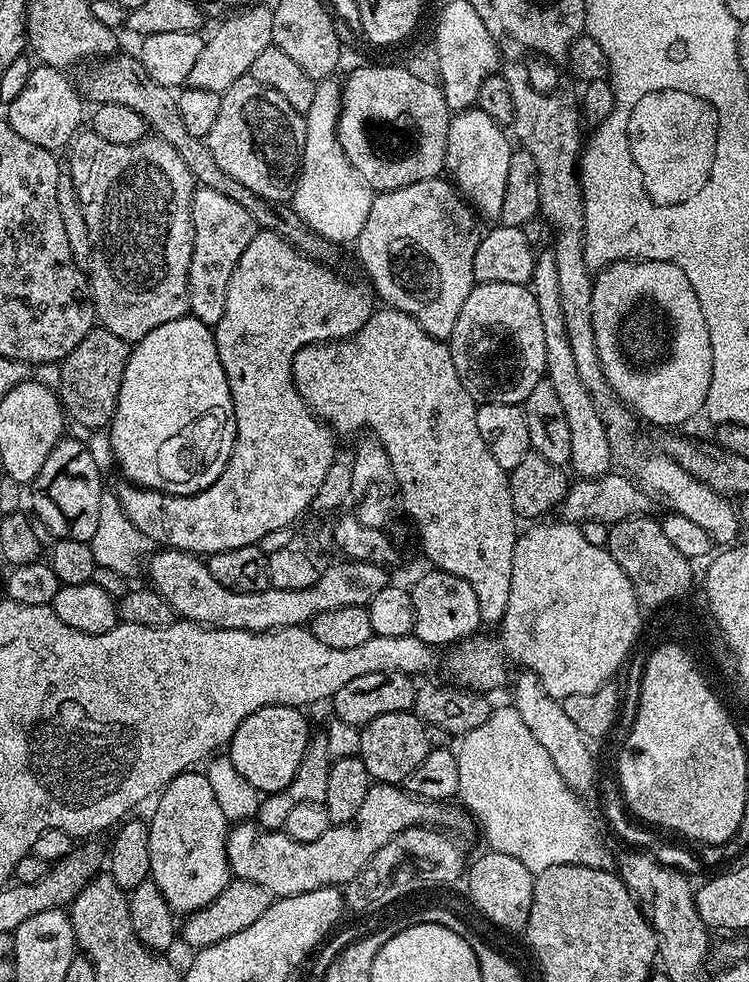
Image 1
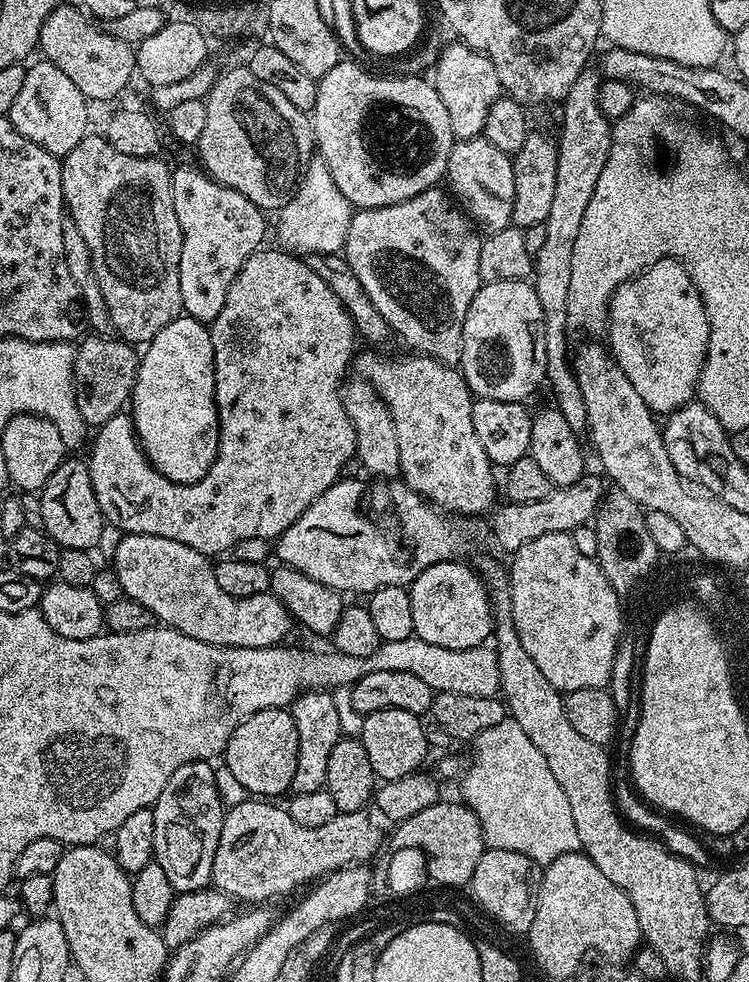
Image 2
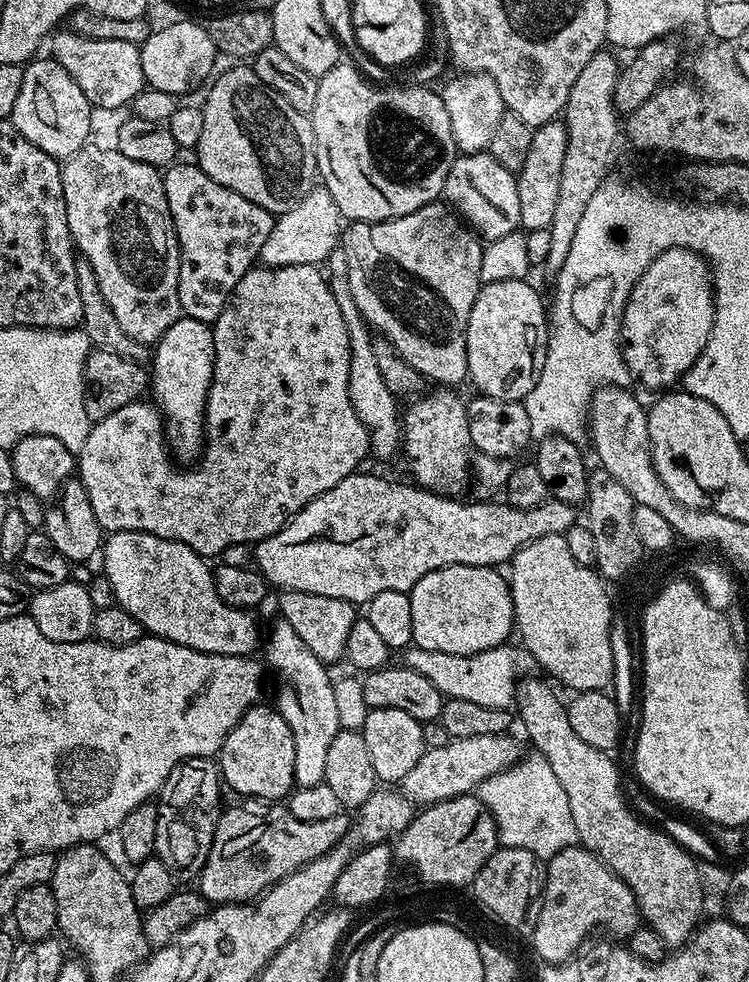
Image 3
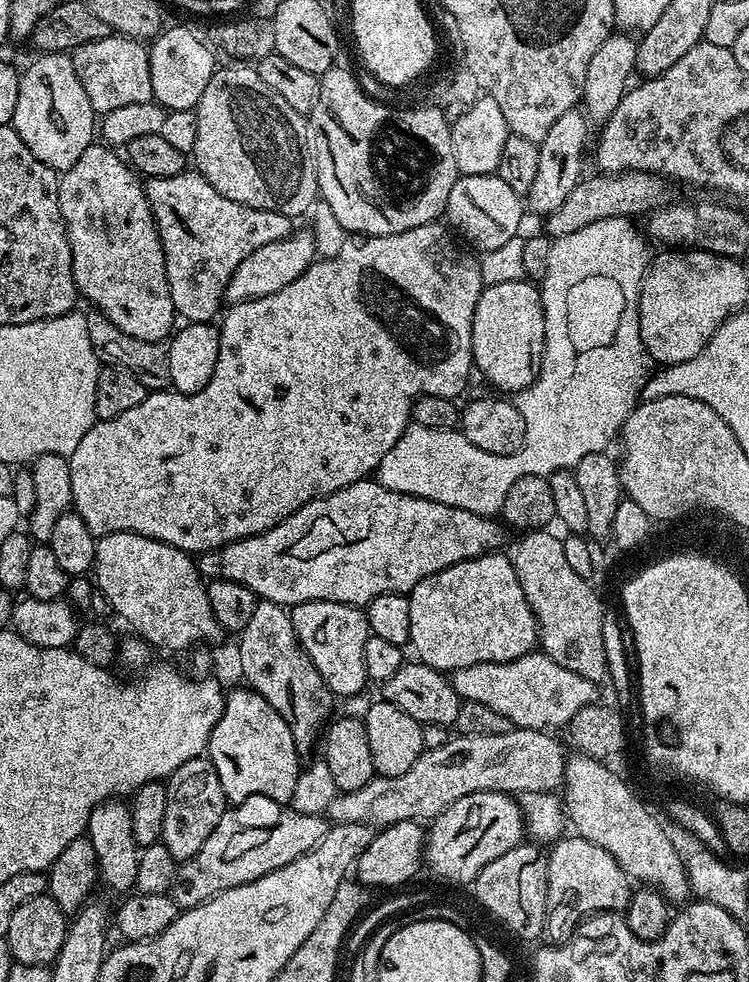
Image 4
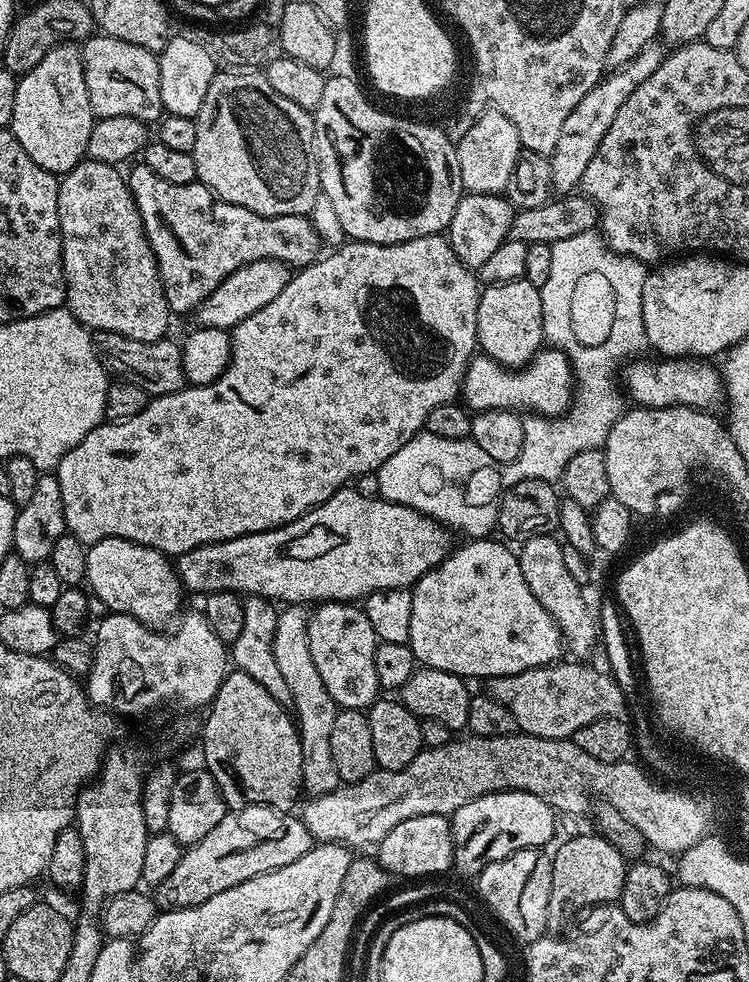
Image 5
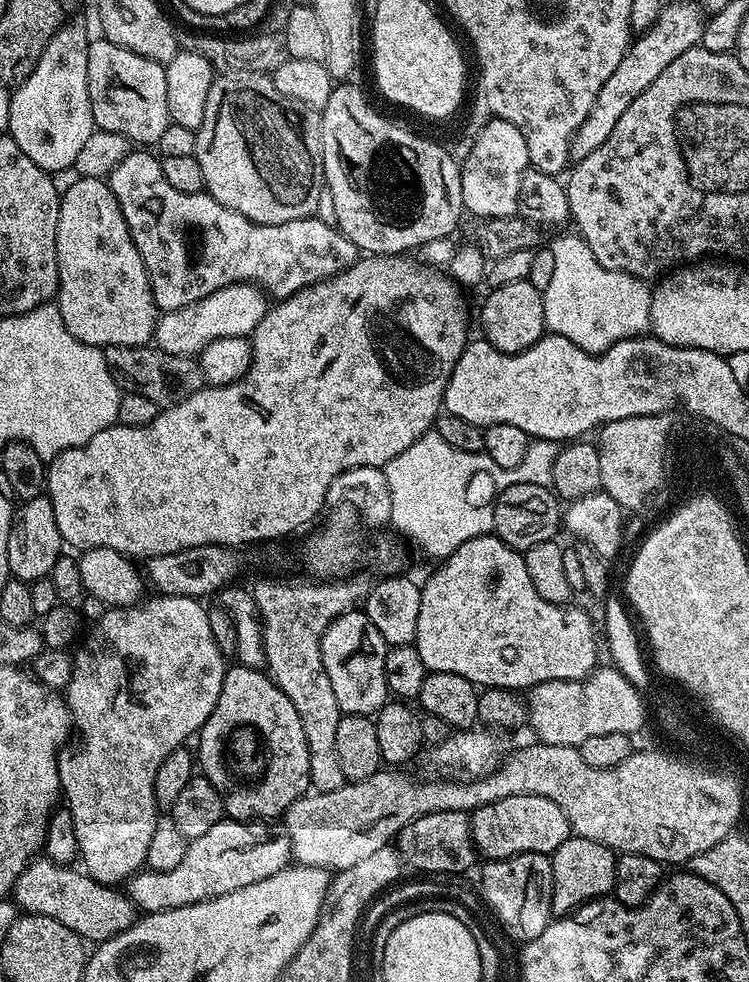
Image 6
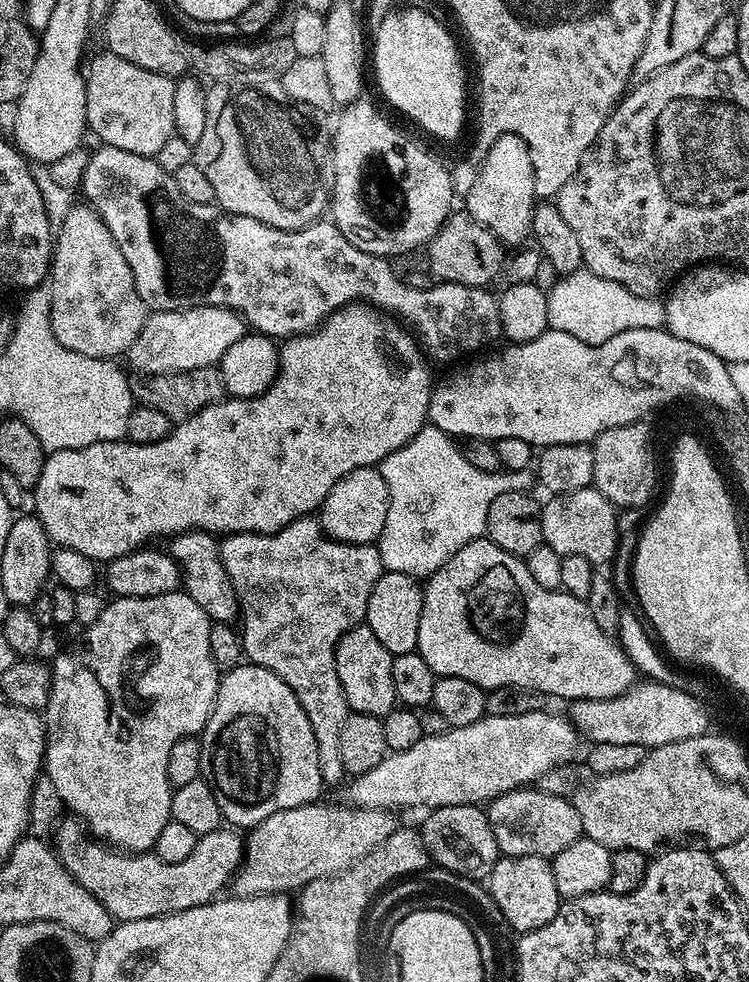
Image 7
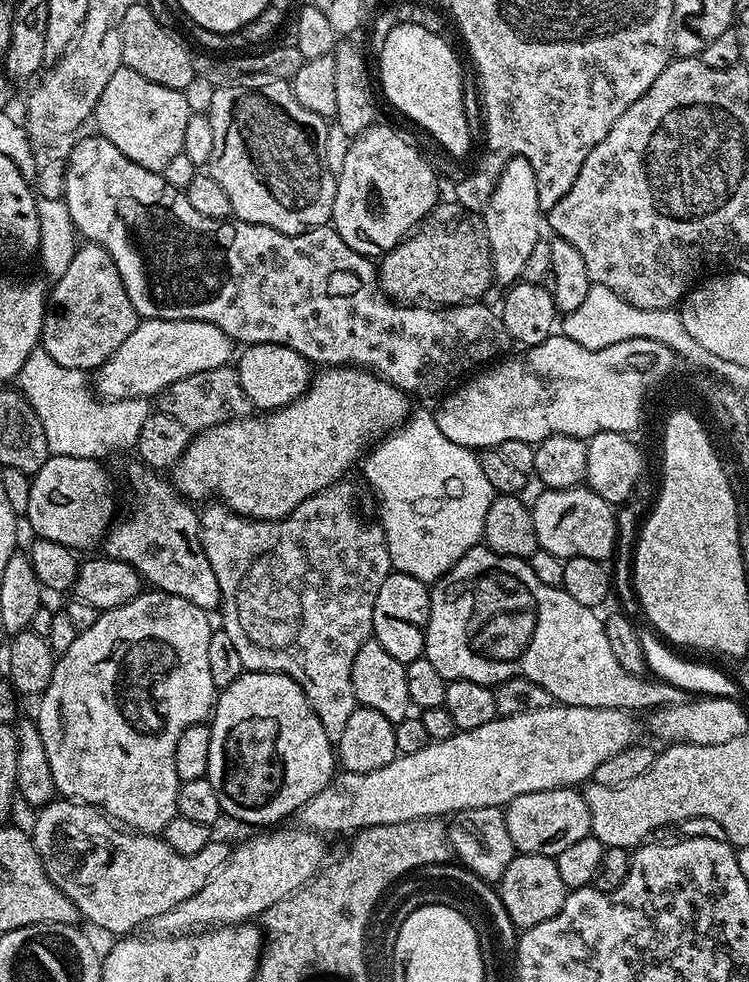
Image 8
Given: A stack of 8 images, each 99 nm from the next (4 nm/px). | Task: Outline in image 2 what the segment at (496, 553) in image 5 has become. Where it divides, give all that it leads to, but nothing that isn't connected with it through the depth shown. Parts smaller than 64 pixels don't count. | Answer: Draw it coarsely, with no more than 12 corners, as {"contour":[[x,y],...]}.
{"contour":[[438,562],[408,588],[414,635],[446,650],[493,635],[479,571]]}

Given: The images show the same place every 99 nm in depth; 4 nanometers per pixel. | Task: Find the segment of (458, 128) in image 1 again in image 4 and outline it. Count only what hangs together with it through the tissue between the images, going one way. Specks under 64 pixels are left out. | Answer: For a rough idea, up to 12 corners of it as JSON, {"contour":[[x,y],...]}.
{"contour":[[495,174],[457,175],[444,211],[480,254],[510,242],[522,197]]}

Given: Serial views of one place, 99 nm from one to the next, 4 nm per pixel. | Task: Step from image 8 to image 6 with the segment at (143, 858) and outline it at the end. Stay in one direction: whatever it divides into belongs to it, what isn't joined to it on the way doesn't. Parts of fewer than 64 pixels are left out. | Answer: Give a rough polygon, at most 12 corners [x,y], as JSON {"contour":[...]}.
{"contour":[[225,818],[179,866],[141,870],[126,895],[145,913],[234,894],[292,860],[277,830],[244,844]]}

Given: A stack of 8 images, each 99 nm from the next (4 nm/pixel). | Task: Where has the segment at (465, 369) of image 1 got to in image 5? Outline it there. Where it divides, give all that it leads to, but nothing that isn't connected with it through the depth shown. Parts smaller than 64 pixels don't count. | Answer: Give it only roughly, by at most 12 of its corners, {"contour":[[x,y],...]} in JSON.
{"contour":[[487,285],[476,343],[515,370],[545,343],[540,289]]}

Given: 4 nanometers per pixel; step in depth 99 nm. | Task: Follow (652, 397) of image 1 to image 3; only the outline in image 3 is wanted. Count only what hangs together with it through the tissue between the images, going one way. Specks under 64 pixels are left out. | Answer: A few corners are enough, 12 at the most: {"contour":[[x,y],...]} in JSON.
{"contour":[[663,252],[620,323],[648,388],[698,362],[716,313],[707,260]]}

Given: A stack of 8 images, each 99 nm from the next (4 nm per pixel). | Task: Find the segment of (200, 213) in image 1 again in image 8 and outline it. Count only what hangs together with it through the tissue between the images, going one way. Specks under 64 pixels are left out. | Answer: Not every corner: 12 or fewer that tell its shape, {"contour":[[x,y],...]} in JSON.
{"contour":[[105,136],[75,231],[137,317],[447,393],[495,307],[395,303],[335,228],[206,218]]}

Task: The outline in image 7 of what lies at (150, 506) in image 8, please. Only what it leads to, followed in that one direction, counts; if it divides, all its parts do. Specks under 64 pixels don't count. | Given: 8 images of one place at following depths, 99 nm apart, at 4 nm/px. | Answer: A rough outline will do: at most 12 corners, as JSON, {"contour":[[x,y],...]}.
{"contour":[[211,532],[171,537],[183,591],[209,620],[235,625],[240,603]]}

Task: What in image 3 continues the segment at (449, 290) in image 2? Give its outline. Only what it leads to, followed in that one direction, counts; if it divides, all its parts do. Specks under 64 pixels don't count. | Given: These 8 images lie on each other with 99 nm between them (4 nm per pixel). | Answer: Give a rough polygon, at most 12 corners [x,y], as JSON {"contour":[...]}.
{"contour":[[447,203],[343,229],[368,327],[467,379],[481,237]]}

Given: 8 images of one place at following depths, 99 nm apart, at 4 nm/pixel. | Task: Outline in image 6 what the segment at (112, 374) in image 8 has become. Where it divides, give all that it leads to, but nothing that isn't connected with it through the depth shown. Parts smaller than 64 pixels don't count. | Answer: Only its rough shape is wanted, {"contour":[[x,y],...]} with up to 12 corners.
{"contour":[[231,284],[163,313],[155,347],[195,357],[218,338],[251,337],[263,288]]}

